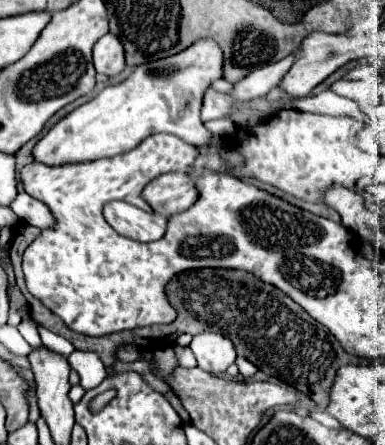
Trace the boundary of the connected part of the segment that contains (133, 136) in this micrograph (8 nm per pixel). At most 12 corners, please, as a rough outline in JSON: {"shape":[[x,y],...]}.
{"shape":[[204,37],[138,65],[34,147],[46,165],[130,151],[154,133],[227,146],[200,121],[222,79]]}

